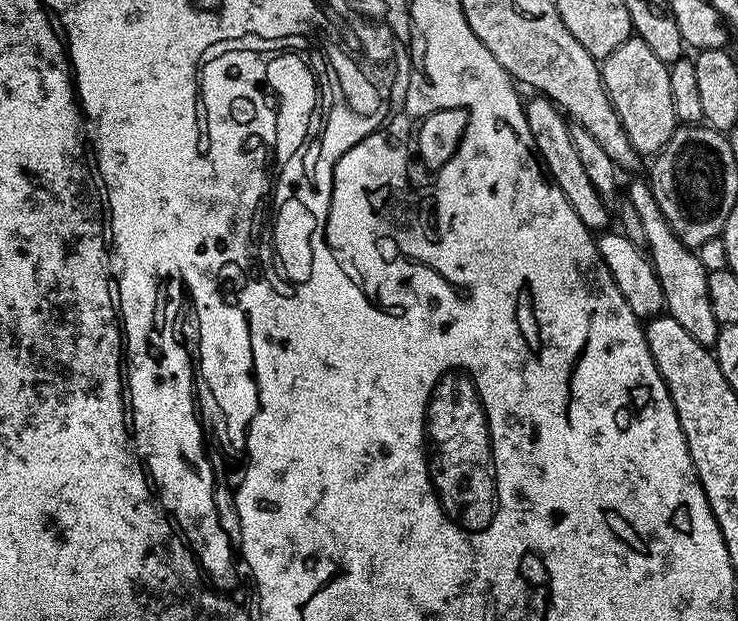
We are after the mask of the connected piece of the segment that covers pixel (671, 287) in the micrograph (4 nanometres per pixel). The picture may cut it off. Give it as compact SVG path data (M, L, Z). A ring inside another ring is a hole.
M647 179L634 181L628 188L626 200L634 206L634 210L638 210L638 219L646 233L646 255L652 261L652 268L662 286L667 315L672 316L678 326L683 326L694 342L705 346L715 345L722 326L714 318L714 310L710 310L710 294L706 290L708 271L702 266L699 255L687 248L674 230L670 230L670 222L666 222L662 210L658 210L652 185Z

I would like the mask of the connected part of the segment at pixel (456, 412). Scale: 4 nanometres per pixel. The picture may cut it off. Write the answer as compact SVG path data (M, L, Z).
M464 364L454 366L441 376L428 401L428 440L432 443L432 456L427 461L427 471L432 474L432 487L440 497L444 515L451 518L465 532L481 532L496 528L500 516L500 464L498 462L498 441L492 420L488 416L488 404L484 392L480 392L480 380L472 374L472 368Z

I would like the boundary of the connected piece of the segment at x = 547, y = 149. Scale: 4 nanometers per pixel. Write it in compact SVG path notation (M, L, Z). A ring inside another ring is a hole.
M539 94L533 97L532 101L524 104L524 113L530 126L530 134L536 143L536 151L552 183L558 186L558 190L562 190L562 194L566 194L566 202L574 206L574 214L582 218L587 228L607 229L609 205L605 204L598 190L594 190L590 178L586 178L586 170L582 167L582 162L578 159L578 150L574 150L574 142L570 138L570 124L565 113L561 112L548 97Z

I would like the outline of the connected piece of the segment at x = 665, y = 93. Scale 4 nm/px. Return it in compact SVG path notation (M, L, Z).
M635 34L602 62L604 88L612 109L618 114L634 150L644 158L655 157L657 152L663 150L678 127L674 97L670 95L668 69L669 65L661 62L654 50L650 50L650 46L646 46L646 42Z

